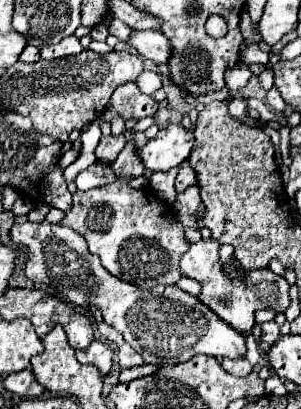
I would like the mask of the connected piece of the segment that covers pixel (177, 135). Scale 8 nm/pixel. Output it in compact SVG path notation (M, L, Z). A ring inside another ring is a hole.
M169 124L157 132L143 148L137 148L137 158L151 172L167 172L189 158L193 134L181 124Z

